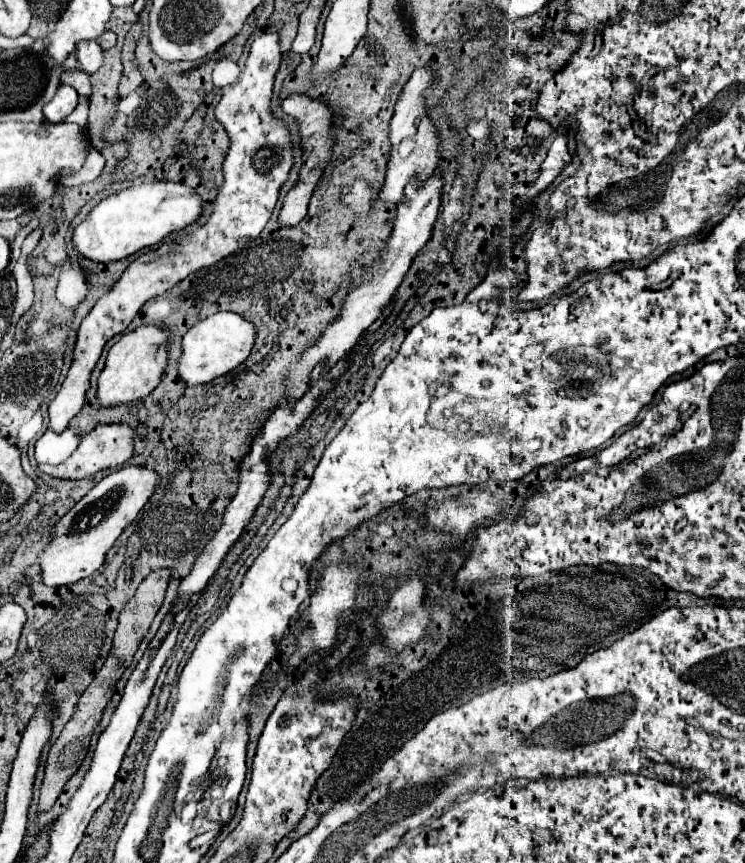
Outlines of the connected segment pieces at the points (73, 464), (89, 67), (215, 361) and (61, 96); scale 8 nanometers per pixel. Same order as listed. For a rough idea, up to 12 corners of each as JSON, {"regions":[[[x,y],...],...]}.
{"regions":[[[128,424],[96,426],[64,462],[38,470],[62,480],[90,478],[132,458]],[[78,42],[76,58],[86,74],[102,64],[96,42]],[[216,312],[182,336],[178,376],[206,384],[242,364],[254,326]],[[60,84],[44,106],[44,118],[62,122],[78,104],[72,86]]]}

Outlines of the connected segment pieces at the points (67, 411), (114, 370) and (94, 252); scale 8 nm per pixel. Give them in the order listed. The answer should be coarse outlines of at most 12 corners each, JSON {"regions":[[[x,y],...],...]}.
{"regions":[[[60,390],[48,406],[48,428],[62,434],[84,406],[78,390]],[[142,326],[108,352],[102,408],[148,396],[166,368],[168,330]],[[136,184],[100,200],[72,246],[102,264],[190,226],[186,184]]]}

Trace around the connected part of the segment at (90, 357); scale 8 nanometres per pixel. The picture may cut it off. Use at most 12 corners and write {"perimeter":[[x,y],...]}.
{"perimeter":[[278,34],[214,108],[230,138],[210,220],[148,250],[82,320],[62,386],[88,384],[146,300],[252,242],[292,168],[270,114]]}

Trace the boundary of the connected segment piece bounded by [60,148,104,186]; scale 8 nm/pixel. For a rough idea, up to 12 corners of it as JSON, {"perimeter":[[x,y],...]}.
{"perimeter":[[90,148],[80,172],[60,178],[62,186],[80,186],[98,178],[104,158]]}

